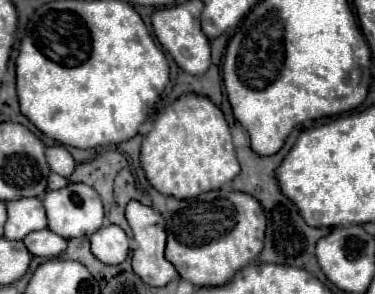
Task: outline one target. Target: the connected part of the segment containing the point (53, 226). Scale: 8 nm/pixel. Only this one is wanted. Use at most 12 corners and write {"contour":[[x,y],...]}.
{"contour":[[88,184],[44,194],[48,228],[66,240],[104,224]]}

